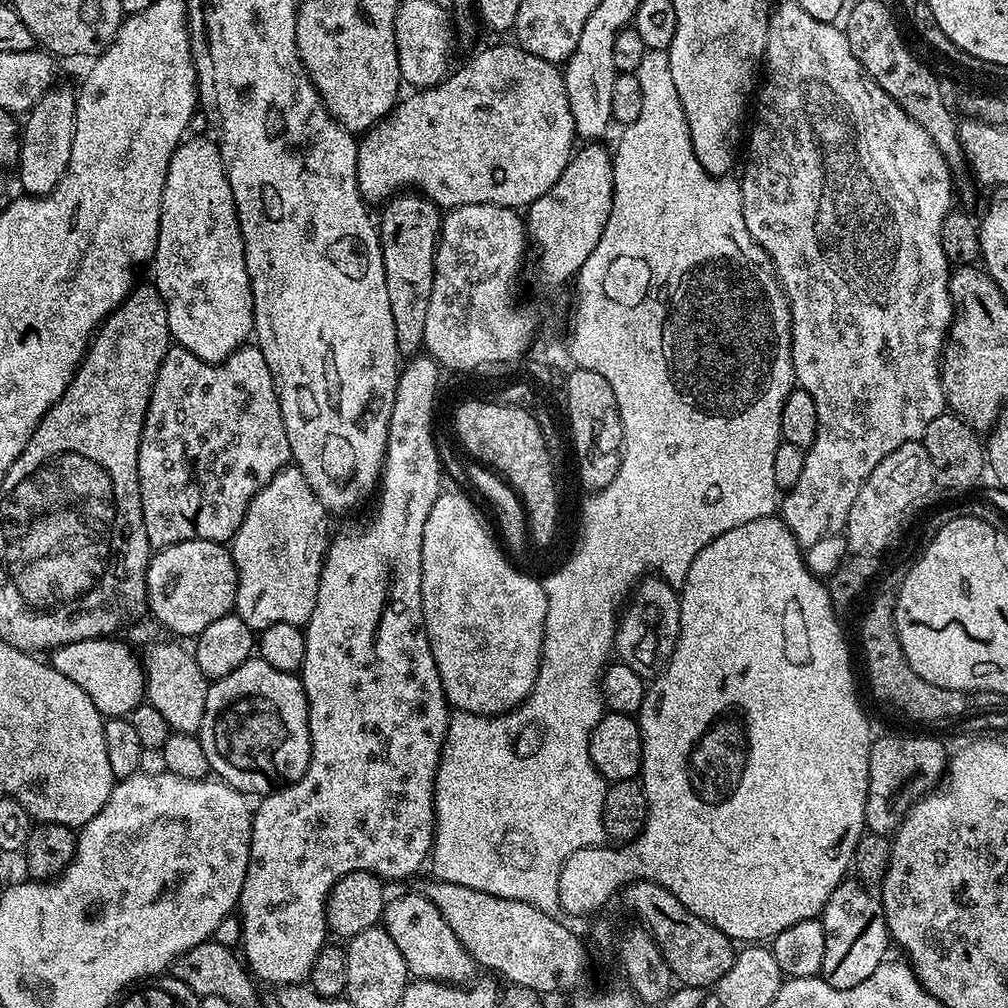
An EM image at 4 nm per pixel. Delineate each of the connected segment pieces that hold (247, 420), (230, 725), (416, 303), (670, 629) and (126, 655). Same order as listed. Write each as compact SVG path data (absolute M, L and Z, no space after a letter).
M172 346L158 372L158 378L154 382L154 390L150 396L148 410L144 415L144 429L140 439L138 452L138 478L140 479L140 497L142 498L142 518L146 526L146 538L153 549L169 548L172 544L186 542L187 540L209 540L224 544L231 542L236 537L238 526L242 526L242 518L258 490L274 478L281 470L289 467L292 460L290 442L286 438L286 426L282 418L280 403L276 397L276 387L272 381L270 366L266 366L266 358L262 358L260 349L255 346L237 348L219 363L209 363L195 356L190 350L179 346Z
M249 658L245 664L238 666L238 670L209 683L206 710L202 714L198 738L202 742L202 750L206 750L209 769L223 783L249 797L263 798L281 786L302 779L312 757L312 743L308 725L308 699L301 677L291 672L274 670L274 666L265 660Z
M397 194L383 205L384 213L378 216L380 249L384 259L386 274L386 294L390 297L390 314L394 314L394 334L396 335L397 353L416 354L424 344L424 335L429 335L426 326L426 314L430 307L430 290L434 284L434 258L436 257L436 241L440 239L441 209L432 201L419 194Z
M659 574L645 575L627 597L618 616L614 652L619 663L630 666L630 670L639 676L655 678L667 668L679 637L680 597L677 589Z
M120 638L70 642L55 649L50 656L52 668L80 686L104 718L127 717L146 700L146 677L141 657L132 653L130 645L116 639Z

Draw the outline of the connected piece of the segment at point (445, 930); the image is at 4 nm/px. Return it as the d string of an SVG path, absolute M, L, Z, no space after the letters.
M423 894L400 896L397 900L389 899L384 909L382 926L390 934L390 938L394 938L394 946L398 946L408 971L413 977L441 982L459 981L460 956L465 955L465 950L458 942L454 930L450 930L450 926L446 926L446 918L442 918L438 906L434 906L434 902L430 902Z

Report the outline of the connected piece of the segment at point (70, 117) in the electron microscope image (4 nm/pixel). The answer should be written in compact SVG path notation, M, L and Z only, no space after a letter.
M53 86L27 113L20 133L20 184L30 196L49 196L62 182L70 166L70 149L74 146L76 125L76 92L73 89Z

